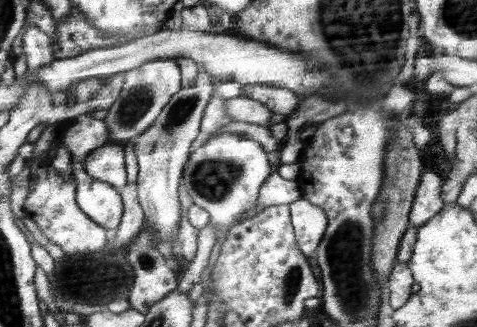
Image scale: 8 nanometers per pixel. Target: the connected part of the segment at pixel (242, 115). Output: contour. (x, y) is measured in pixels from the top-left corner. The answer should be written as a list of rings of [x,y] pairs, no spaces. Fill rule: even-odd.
[[[245,95],[227,99],[225,112],[232,121],[243,121],[254,125],[270,126],[271,117],[274,114],[261,101],[247,98]]]

